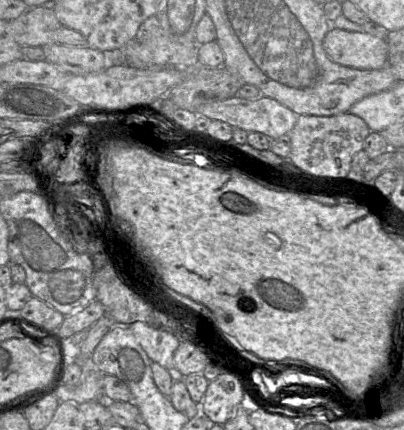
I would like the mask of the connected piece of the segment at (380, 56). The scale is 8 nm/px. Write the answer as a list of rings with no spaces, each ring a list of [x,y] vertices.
[[[331,27],[324,38],[323,46],[327,56],[343,66],[374,70],[387,65],[386,38]]]

